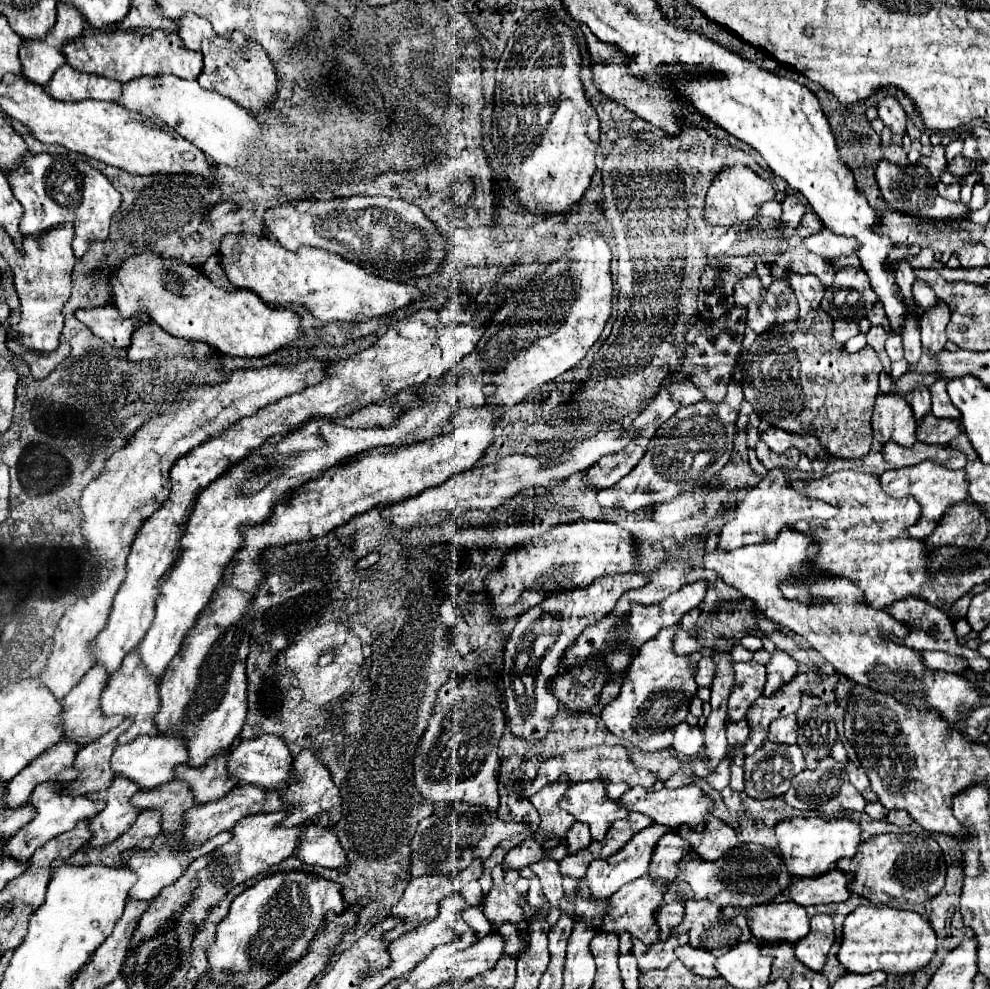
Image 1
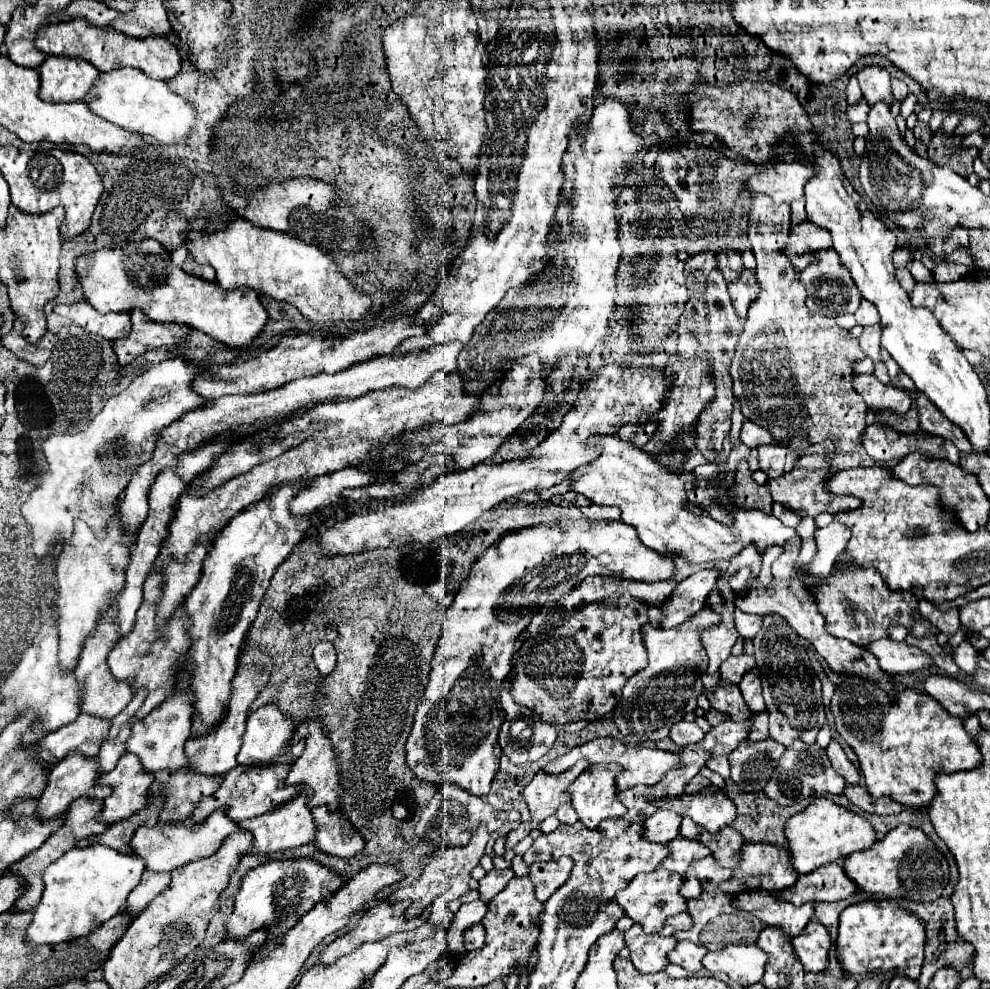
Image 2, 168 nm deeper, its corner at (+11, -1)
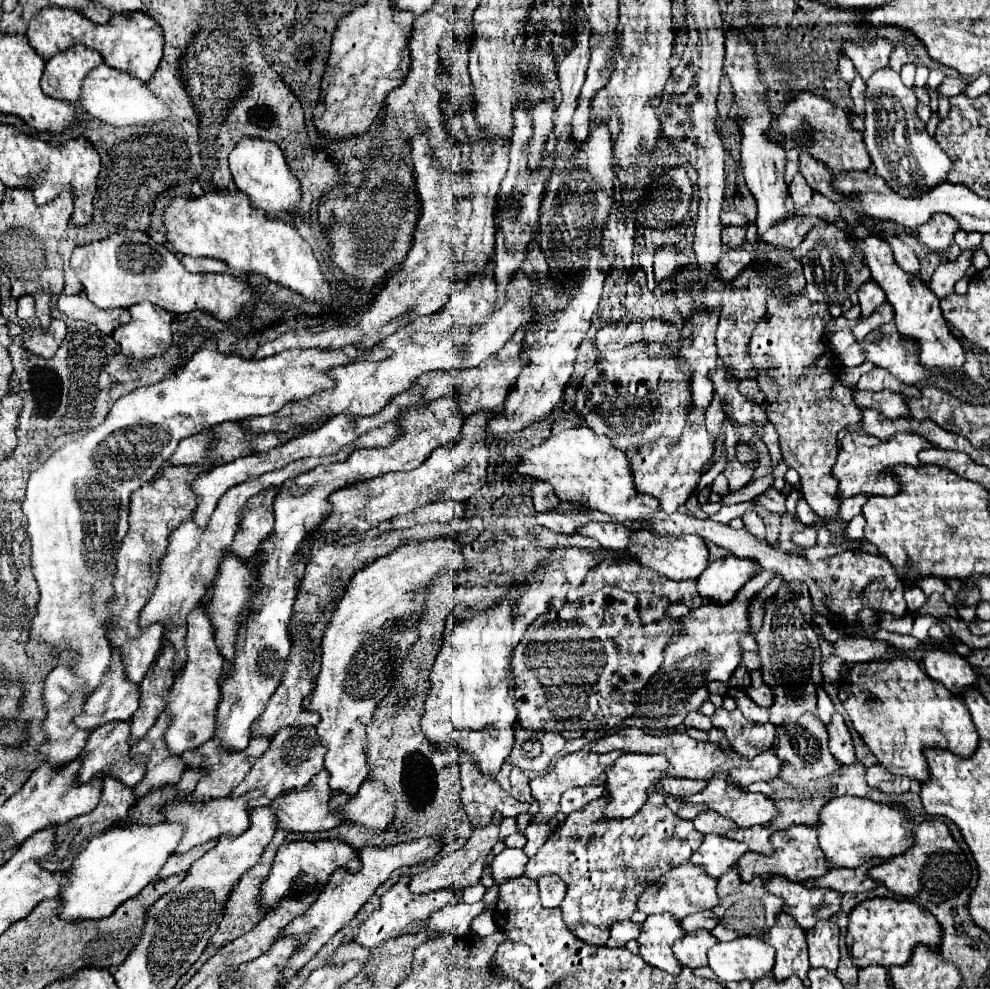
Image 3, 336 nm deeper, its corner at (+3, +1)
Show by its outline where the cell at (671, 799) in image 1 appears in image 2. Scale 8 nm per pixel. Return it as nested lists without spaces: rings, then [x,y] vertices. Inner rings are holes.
[[[711,785],[703,791],[671,799],[677,805],[677,799],[683,801],[683,807],[677,807],[677,813],[691,817],[699,827],[713,833],[729,825],[735,819],[735,807],[731,799],[725,799],[721,790]]]

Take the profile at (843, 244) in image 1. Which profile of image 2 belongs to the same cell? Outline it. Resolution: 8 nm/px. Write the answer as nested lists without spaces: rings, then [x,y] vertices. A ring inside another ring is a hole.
[[[803,221],[795,227],[791,227],[791,245],[787,247],[787,257],[791,255],[803,255],[813,253],[819,249],[829,249],[829,233],[811,221]]]

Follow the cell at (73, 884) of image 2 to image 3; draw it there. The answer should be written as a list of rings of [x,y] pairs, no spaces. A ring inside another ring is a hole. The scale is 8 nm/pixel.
[[[163,821],[157,825],[131,823],[127,827],[111,827],[93,837],[83,853],[69,869],[69,885],[61,891],[61,919],[105,919],[123,901],[135,897],[145,885],[157,879],[167,857],[175,853],[185,825],[179,821]]]

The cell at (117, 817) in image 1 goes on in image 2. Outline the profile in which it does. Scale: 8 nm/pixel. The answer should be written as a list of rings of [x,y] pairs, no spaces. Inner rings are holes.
[[[125,753],[117,767],[109,775],[101,775],[97,783],[113,789],[113,793],[103,801],[103,809],[97,815],[97,821],[113,825],[117,821],[129,819],[147,805],[145,791],[153,783],[153,775],[143,775],[137,757]]]

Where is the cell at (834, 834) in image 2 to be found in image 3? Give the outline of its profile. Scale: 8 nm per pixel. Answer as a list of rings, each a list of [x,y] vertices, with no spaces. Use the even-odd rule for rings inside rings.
[[[843,795],[843,797],[831,799],[821,809],[819,817],[821,817],[821,823],[817,825],[819,845],[831,865],[857,867],[873,857],[891,859],[899,853],[911,849],[911,845],[915,843],[913,825],[905,825],[907,813],[899,805],[877,803],[871,799]]]

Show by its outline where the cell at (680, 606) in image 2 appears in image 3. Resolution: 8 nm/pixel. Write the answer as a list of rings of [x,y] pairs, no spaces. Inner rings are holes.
[[[735,555],[721,557],[701,573],[697,579],[699,593],[711,597],[717,603],[729,603],[745,587],[745,583],[761,571],[761,565],[753,559],[741,559]]]

